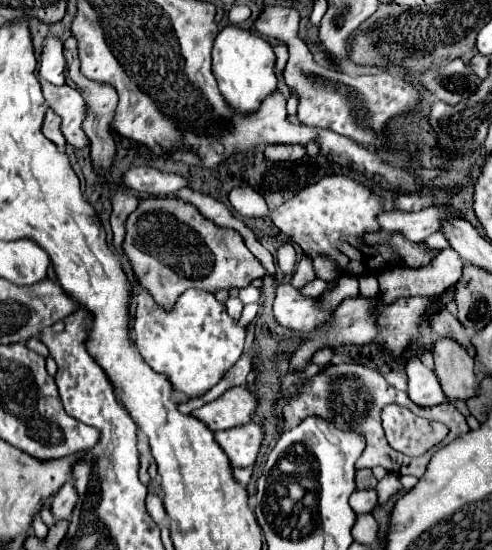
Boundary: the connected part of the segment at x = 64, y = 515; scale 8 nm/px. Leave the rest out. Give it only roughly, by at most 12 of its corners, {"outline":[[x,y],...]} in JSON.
{"outline":[[67,481],[51,501],[55,519],[69,519],[77,493]]}

